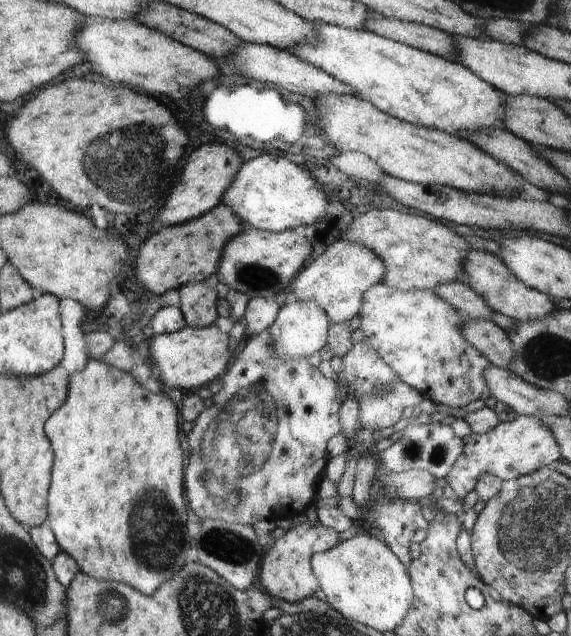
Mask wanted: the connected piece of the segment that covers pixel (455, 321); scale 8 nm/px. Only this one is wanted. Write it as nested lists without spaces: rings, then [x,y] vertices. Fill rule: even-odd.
[[[380,284],[367,292],[359,312],[364,339],[390,364],[400,381],[424,394],[433,403],[464,408],[491,394],[485,373],[491,362],[463,335],[461,312],[434,291],[396,290]]]

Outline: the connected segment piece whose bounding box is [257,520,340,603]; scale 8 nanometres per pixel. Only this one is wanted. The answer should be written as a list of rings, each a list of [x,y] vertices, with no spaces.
[[[308,520],[296,523],[275,540],[271,549],[266,549],[257,584],[262,584],[273,597],[289,603],[300,602],[314,595],[319,588],[319,579],[311,568],[311,559],[316,554],[335,547],[340,542],[339,535],[333,528],[320,522],[315,525],[311,525]]]

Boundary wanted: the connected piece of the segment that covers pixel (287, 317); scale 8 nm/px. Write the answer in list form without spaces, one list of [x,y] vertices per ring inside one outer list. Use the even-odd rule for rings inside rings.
[[[290,297],[285,306],[280,307],[276,320],[267,331],[271,334],[271,349],[275,357],[287,359],[310,358],[327,343],[328,329],[331,323],[326,311],[320,310],[321,306],[315,300],[301,301]]]

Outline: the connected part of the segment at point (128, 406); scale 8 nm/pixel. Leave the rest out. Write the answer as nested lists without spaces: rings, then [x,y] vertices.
[[[92,360],[90,366],[84,372],[78,372],[78,376],[72,378],[72,392],[68,398],[68,404],[48,420],[48,436],[52,436],[52,442],[56,444],[56,472],[54,472],[54,484],[52,484],[52,496],[50,496],[49,520],[52,520],[52,528],[58,537],[58,542],[66,552],[80,563],[84,573],[98,577],[102,580],[113,580],[132,584],[134,588],[140,588],[142,592],[148,592],[150,596],[160,590],[172,578],[182,564],[186,562],[186,548],[190,542],[189,534],[186,534],[186,500],[184,500],[184,484],[182,470],[184,470],[184,452],[180,448],[178,438],[178,408],[176,404],[163,392],[150,392],[146,390],[131,373],[122,372],[116,365],[106,364],[103,360]]]

